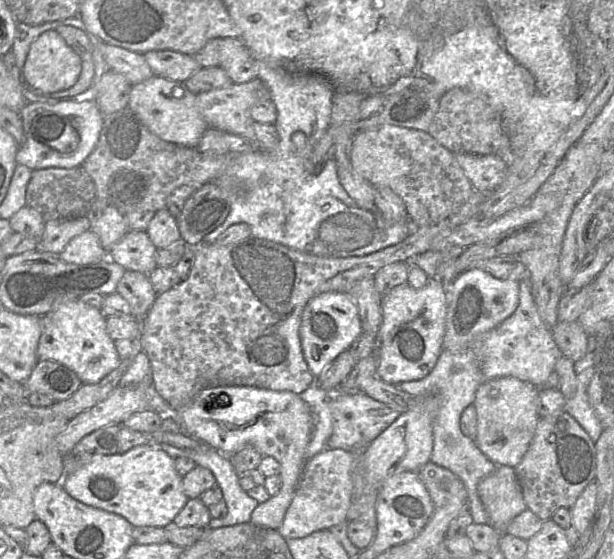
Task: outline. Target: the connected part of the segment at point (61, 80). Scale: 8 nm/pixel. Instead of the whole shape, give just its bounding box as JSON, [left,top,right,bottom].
[24,30,81,93]

